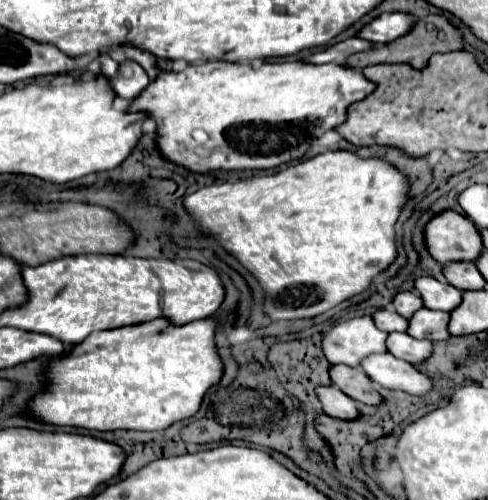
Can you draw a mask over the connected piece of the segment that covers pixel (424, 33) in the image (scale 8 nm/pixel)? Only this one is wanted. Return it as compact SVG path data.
M426 16L426 18L420 18L416 22L416 26L410 30L410 34L394 40L394 42L388 42L388 44L382 44L374 50L366 50L366 52L358 52L358 54L352 54L346 64L352 66L352 68L366 68L370 64L380 64L380 62L392 62L392 64L398 64L398 62L406 62L414 68L424 68L428 64L428 58L432 58L432 54L436 52L452 52L452 50L460 50L464 48L464 40L462 40L462 32L446 18L446 16Z

